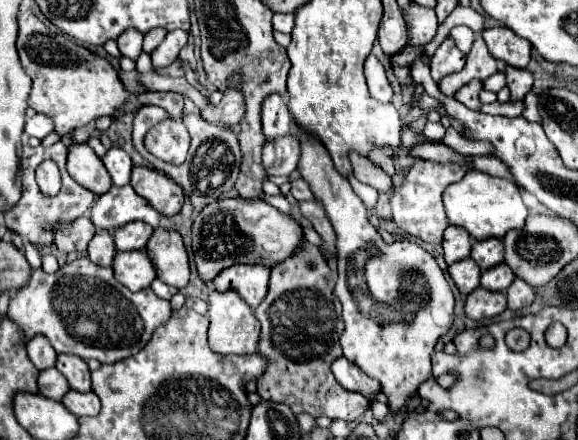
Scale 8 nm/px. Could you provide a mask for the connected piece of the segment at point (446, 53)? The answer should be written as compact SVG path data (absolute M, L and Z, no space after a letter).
M446 38L430 60L430 72L432 72L434 82L438 84L444 76L448 76L452 72L460 72L464 66L464 58L466 56L454 46L454 42L450 38Z

